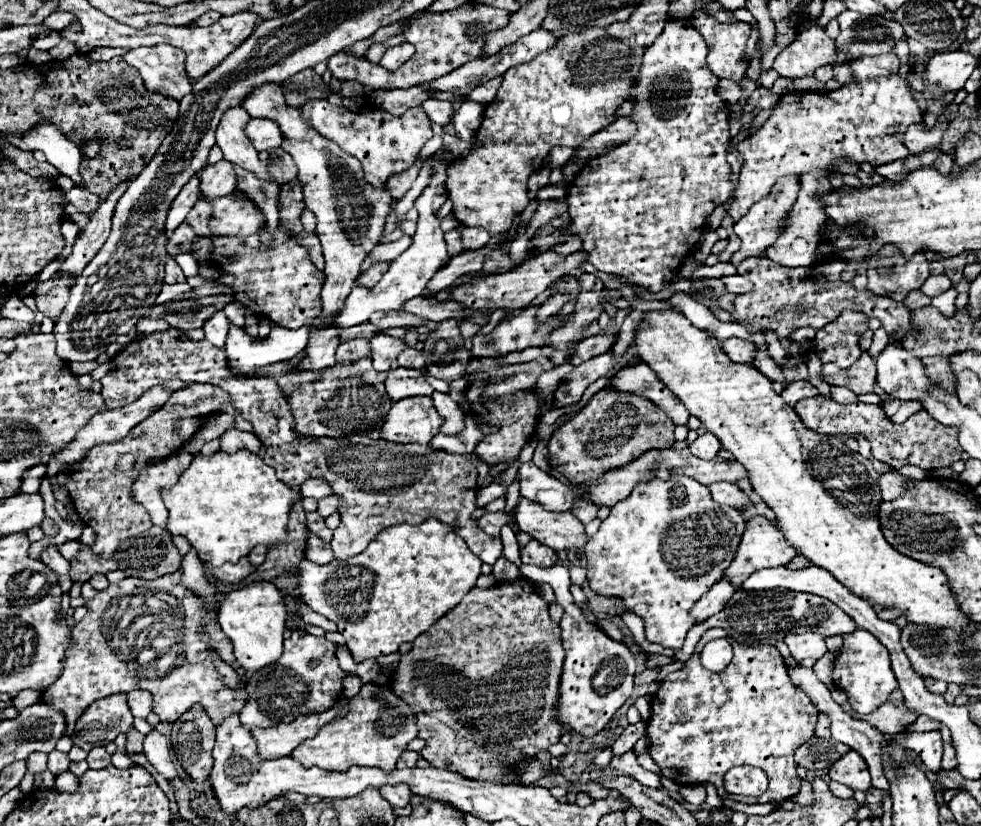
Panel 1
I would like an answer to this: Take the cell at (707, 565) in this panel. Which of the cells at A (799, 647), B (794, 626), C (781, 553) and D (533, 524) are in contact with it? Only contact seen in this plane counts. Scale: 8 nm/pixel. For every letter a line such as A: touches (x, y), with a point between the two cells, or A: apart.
A: apart
B: touches (685, 639)
C: touches (736, 549)
D: touches (585, 553)

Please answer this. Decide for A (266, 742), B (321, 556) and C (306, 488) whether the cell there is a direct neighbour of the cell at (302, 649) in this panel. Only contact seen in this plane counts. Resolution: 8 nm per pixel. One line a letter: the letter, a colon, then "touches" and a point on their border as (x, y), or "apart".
A: touches (296, 716)
B: apart
C: apart

